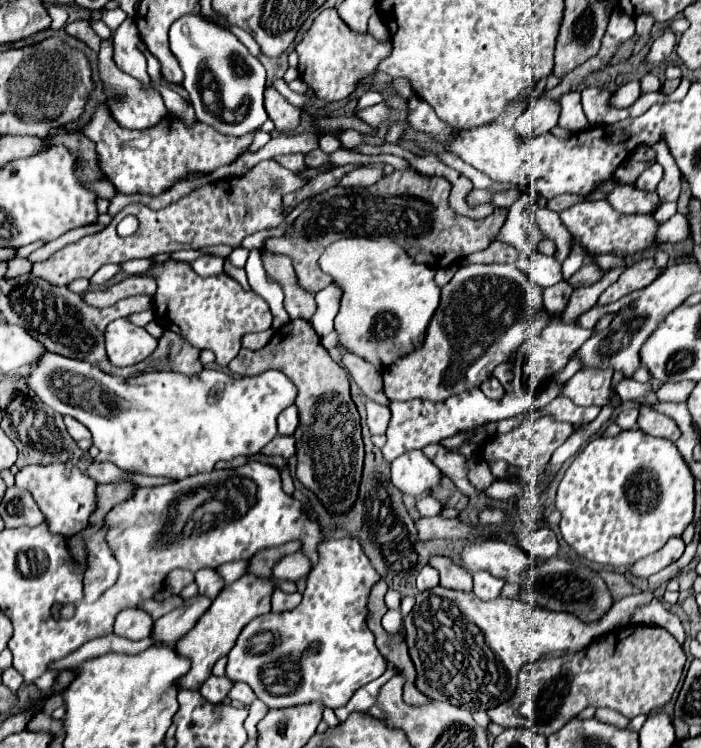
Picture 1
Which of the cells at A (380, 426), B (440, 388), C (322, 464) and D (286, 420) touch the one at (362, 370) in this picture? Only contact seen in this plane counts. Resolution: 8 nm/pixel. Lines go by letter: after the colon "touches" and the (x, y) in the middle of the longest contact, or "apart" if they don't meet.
A: touches (376, 401)
B: touches (382, 385)
C: touches (346, 370)
D: apart

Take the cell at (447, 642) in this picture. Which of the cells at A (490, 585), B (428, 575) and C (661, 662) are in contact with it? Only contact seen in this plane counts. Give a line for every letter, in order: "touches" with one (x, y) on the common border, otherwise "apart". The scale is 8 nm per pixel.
A: touches (483, 599)
B: touches (429, 589)
C: touches (579, 649)

